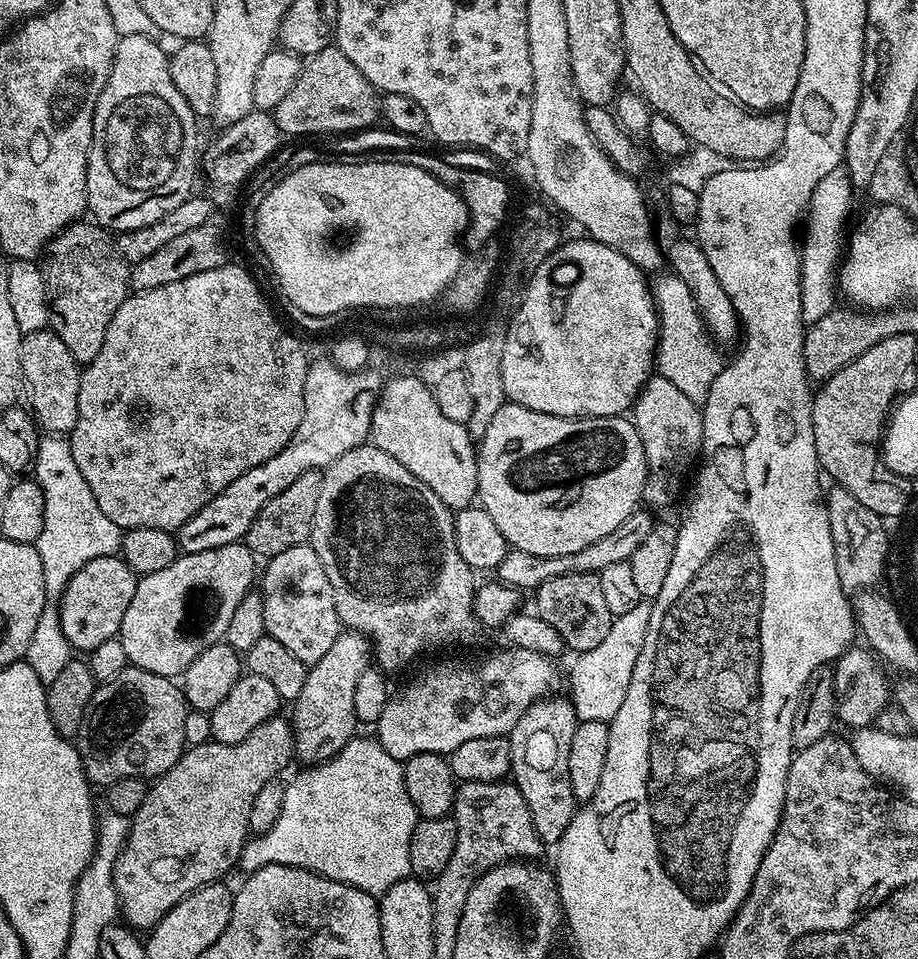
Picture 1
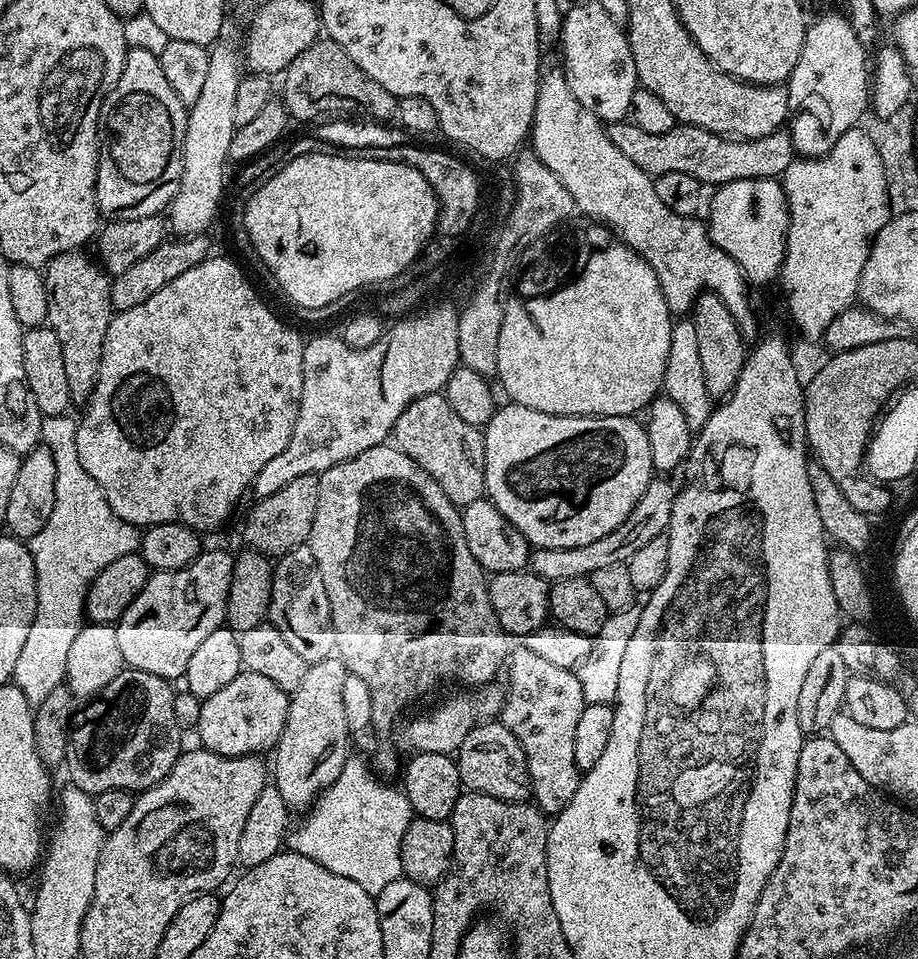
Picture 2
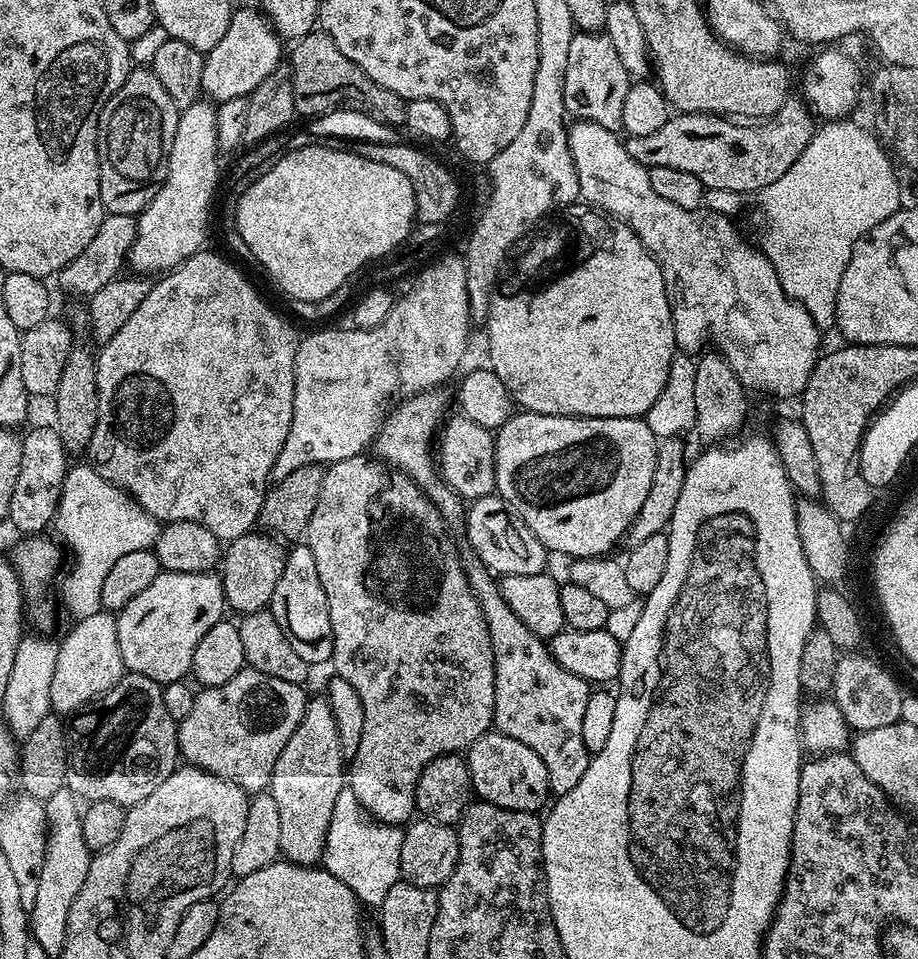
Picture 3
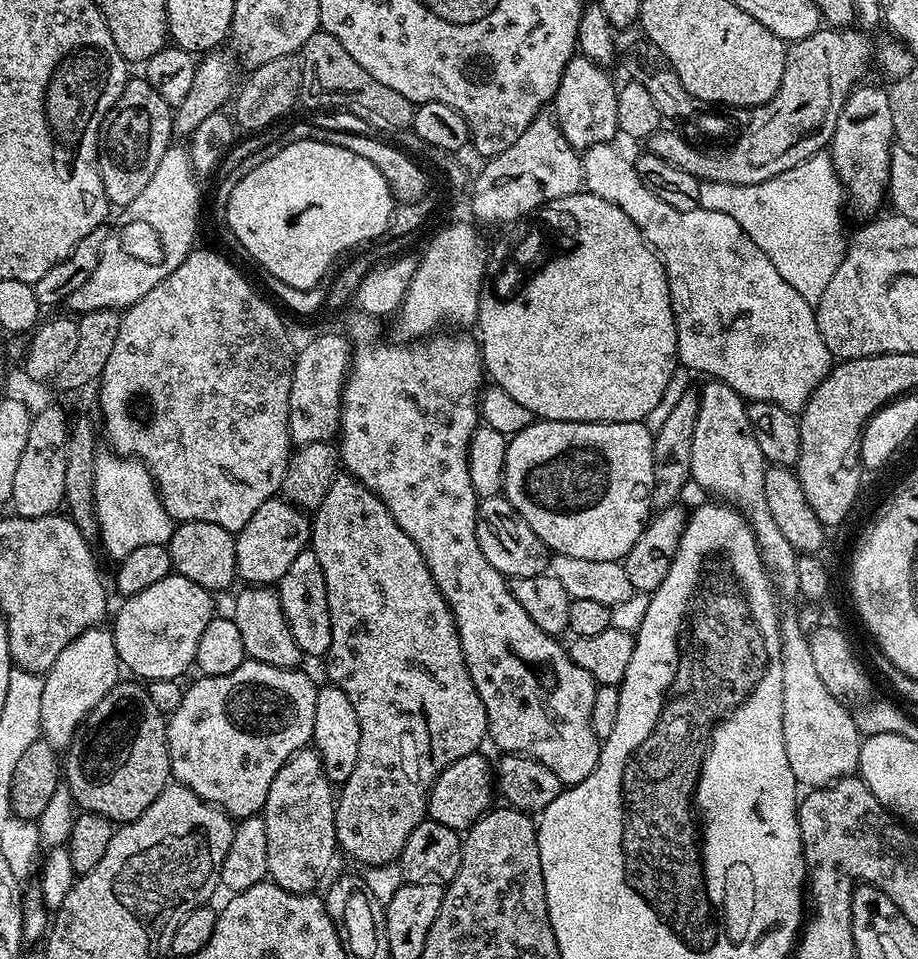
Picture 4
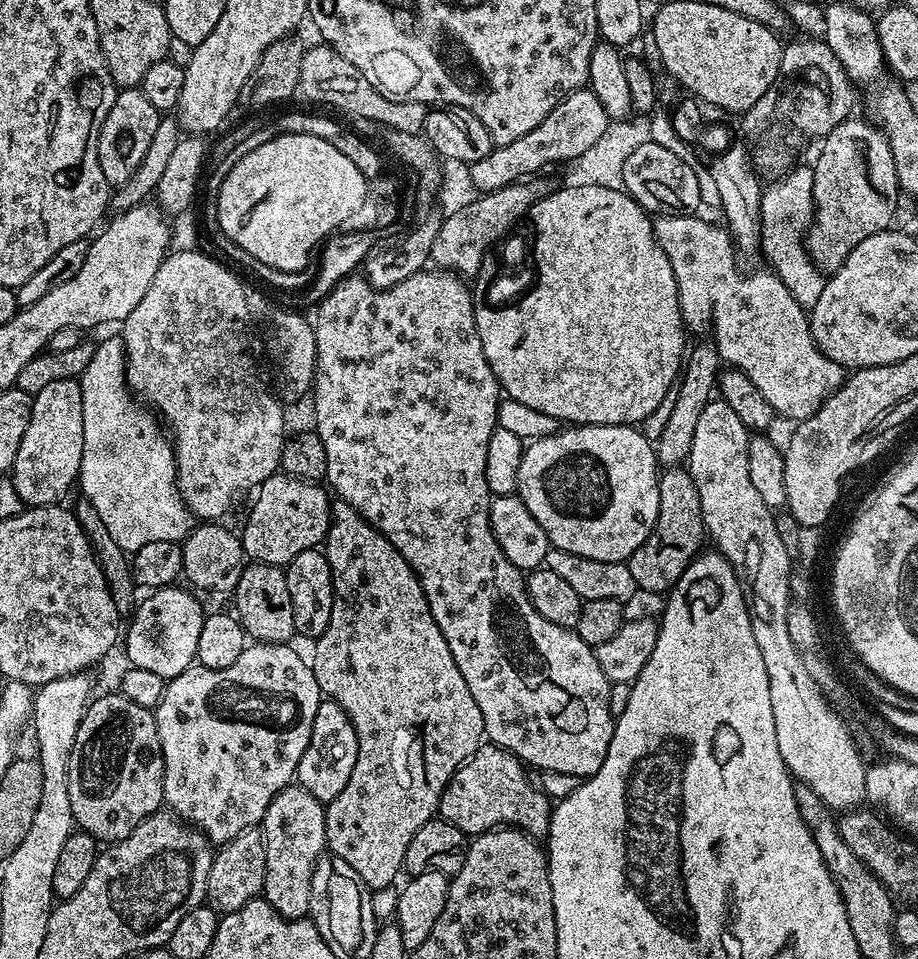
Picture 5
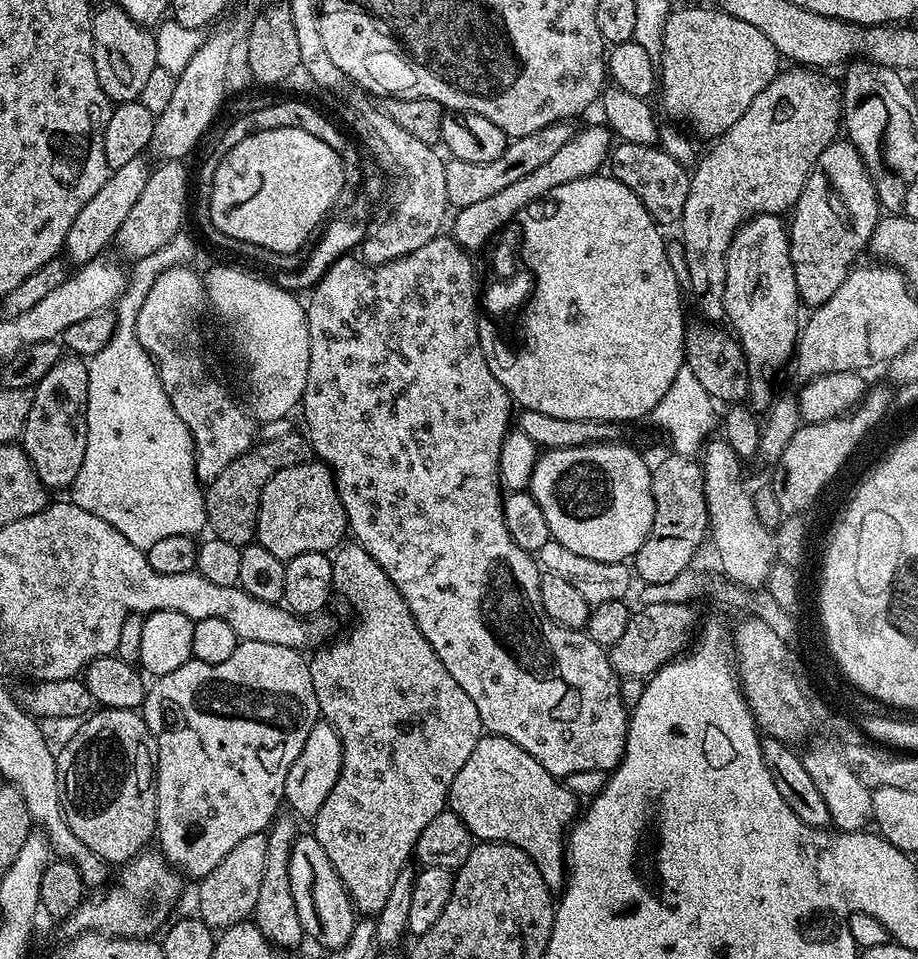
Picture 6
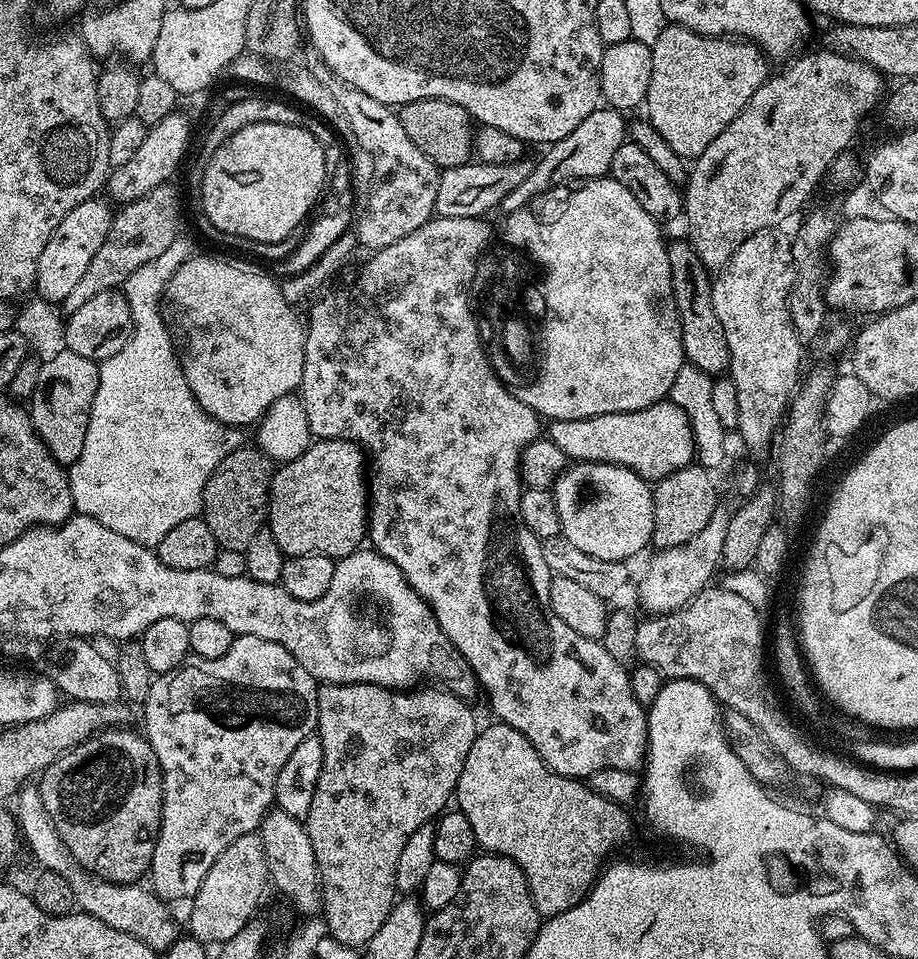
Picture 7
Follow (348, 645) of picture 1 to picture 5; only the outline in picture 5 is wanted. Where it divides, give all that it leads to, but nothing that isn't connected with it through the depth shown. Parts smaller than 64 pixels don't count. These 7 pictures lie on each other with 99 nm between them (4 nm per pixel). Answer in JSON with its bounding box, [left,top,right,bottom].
[262,786,326,920]

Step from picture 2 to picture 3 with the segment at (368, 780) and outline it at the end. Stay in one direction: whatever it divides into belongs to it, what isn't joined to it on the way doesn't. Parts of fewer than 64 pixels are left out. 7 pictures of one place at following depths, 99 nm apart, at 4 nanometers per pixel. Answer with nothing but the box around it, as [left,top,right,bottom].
[322,786,404,906]

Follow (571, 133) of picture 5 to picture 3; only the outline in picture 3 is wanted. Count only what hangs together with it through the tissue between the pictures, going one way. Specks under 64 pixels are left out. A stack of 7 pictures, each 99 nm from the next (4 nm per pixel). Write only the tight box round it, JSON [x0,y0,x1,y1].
[564,31,632,133]

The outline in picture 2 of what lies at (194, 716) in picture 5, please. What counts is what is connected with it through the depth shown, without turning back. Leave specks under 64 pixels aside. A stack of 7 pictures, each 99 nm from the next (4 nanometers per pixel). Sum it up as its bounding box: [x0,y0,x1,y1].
[195,670,289,756]

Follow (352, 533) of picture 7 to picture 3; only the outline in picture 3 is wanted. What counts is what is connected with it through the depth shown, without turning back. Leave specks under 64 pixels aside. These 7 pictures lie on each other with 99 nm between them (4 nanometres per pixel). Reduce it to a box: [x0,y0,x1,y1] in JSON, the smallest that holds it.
[218,530,288,614]

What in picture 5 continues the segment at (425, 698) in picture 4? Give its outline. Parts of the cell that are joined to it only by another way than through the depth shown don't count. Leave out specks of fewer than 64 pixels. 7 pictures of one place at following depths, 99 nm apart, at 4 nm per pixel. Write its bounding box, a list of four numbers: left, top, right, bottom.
[310,499,485,890]

